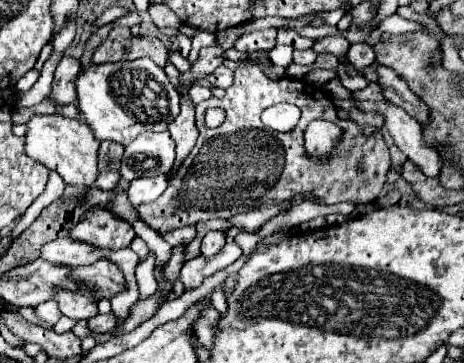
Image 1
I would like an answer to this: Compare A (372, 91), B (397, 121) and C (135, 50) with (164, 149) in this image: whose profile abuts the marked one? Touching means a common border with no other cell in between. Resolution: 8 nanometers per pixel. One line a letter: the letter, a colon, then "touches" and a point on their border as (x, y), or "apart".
A: apart
B: apart
C: apart

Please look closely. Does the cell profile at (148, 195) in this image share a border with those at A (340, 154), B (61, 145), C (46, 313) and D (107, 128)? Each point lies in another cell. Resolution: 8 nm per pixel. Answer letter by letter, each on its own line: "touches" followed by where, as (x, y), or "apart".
A: touches (157, 197)
B: apart
C: apart
D: apart

